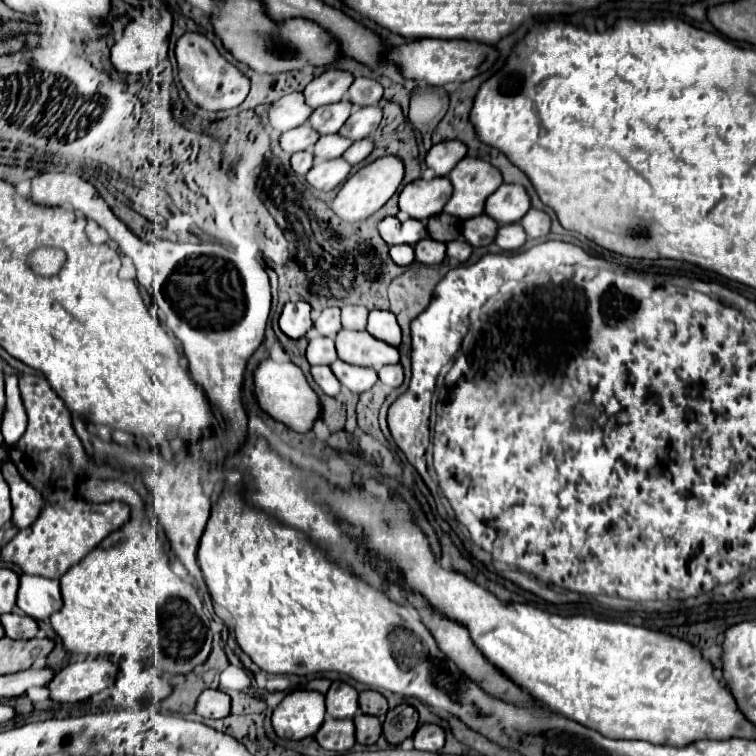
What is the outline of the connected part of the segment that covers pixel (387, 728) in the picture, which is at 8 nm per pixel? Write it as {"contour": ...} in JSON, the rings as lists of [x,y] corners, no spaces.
{"contour":[[[400,704],[394,710],[388,710],[382,734],[392,746],[400,746],[406,738],[410,738],[418,728],[418,712],[408,706]]]}

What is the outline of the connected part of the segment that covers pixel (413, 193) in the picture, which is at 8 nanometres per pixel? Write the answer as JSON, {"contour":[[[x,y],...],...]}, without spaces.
{"contour":[[[432,178],[432,180],[414,180],[406,184],[400,192],[400,210],[410,218],[428,220],[434,214],[440,214],[444,204],[452,194],[452,184],[448,178]]]}

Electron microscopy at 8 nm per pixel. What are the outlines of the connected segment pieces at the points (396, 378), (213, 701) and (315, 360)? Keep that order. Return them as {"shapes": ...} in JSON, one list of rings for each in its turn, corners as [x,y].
{"shapes":[[[[400,364],[380,368],[378,376],[380,376],[380,380],[382,380],[386,386],[390,386],[390,388],[398,388],[398,386],[402,384],[402,380],[404,380],[404,372],[402,372],[402,366],[400,366]]],[[[204,690],[196,702],[194,712],[202,718],[224,718],[230,714],[230,696],[220,690]]],[[[324,336],[312,338],[308,342],[308,348],[306,348],[306,358],[312,366],[314,364],[332,364],[338,358],[336,348],[334,348],[334,340],[324,338]]]]}

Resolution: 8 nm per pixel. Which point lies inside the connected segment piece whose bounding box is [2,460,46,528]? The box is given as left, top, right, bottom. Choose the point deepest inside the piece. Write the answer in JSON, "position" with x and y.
{"position":[27,502]}

